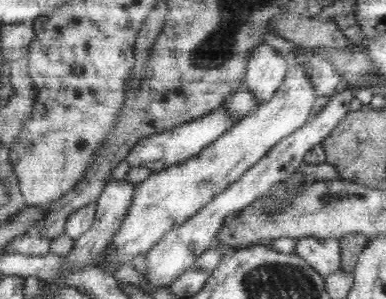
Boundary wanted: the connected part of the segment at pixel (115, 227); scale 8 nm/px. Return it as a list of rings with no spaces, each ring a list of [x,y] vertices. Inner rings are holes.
[[[111,179],[106,183],[101,195],[98,197],[96,204],[96,215],[93,225],[86,231],[84,235],[75,238],[73,248],[70,253],[64,257],[65,272],[73,272],[82,266],[89,266],[94,263],[96,257],[101,254],[105,247],[112,241],[113,237],[120,229],[121,223],[129,210],[129,206],[133,202],[133,194],[135,194],[135,187],[137,184],[125,182],[125,180]]]

